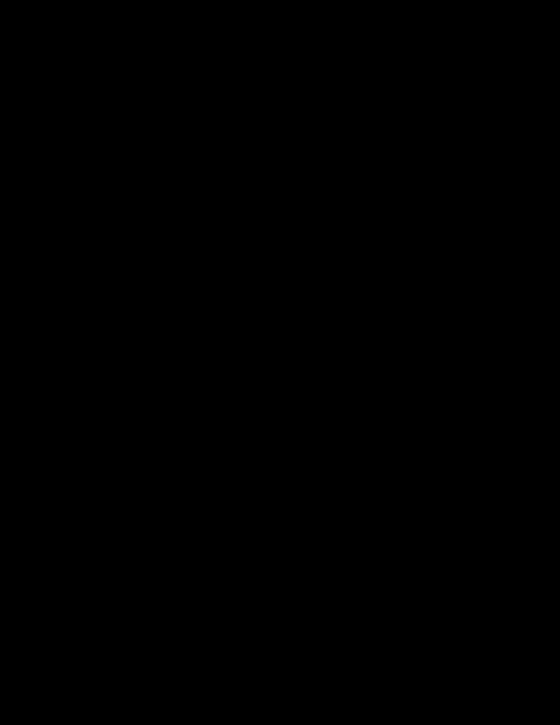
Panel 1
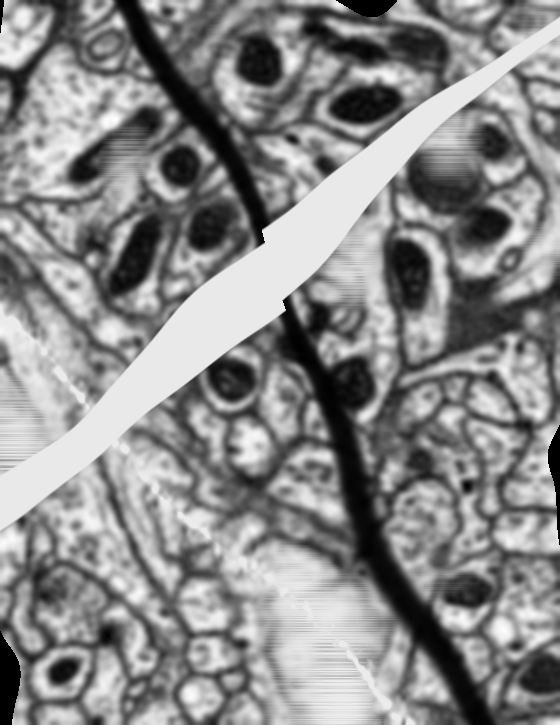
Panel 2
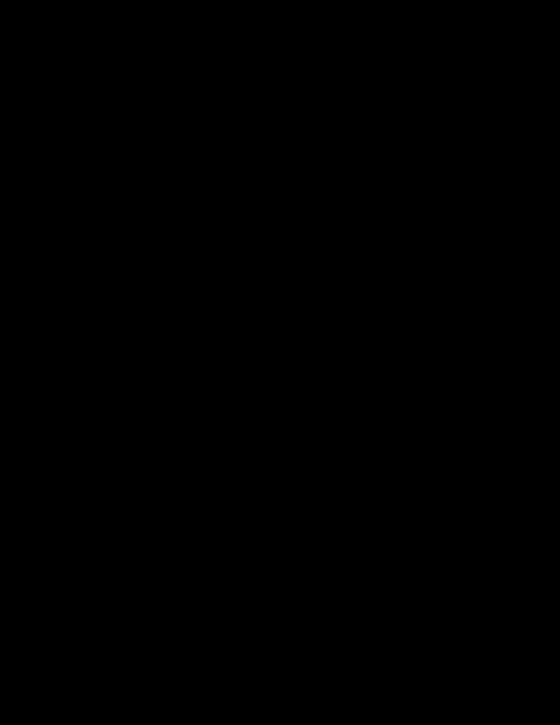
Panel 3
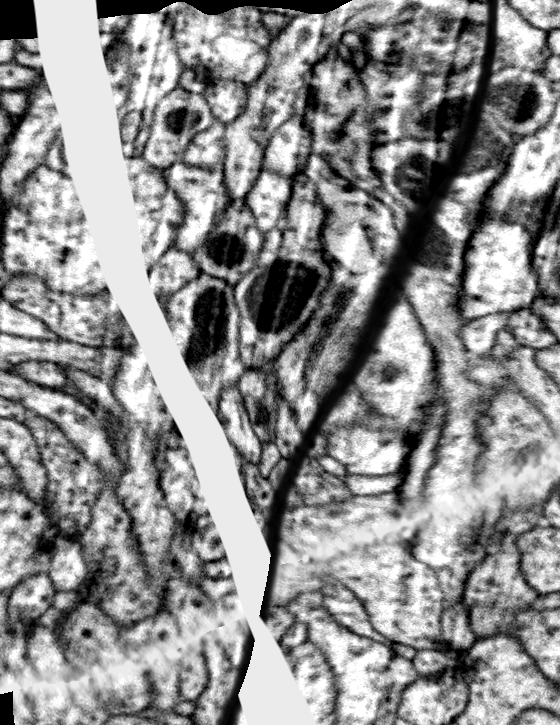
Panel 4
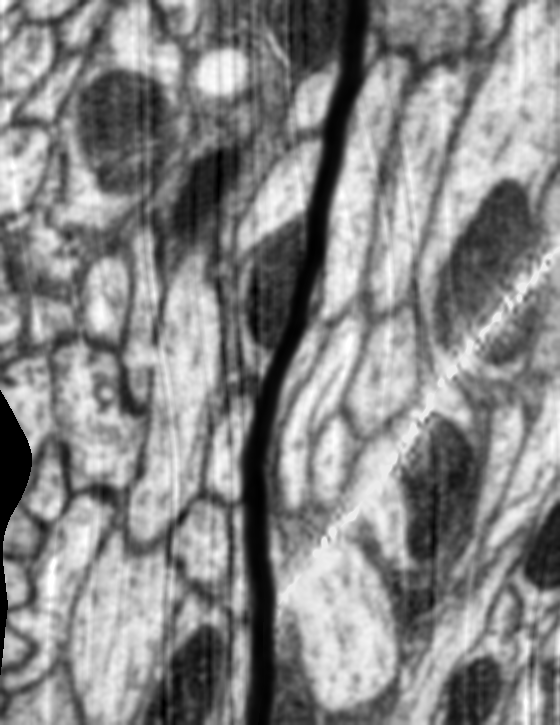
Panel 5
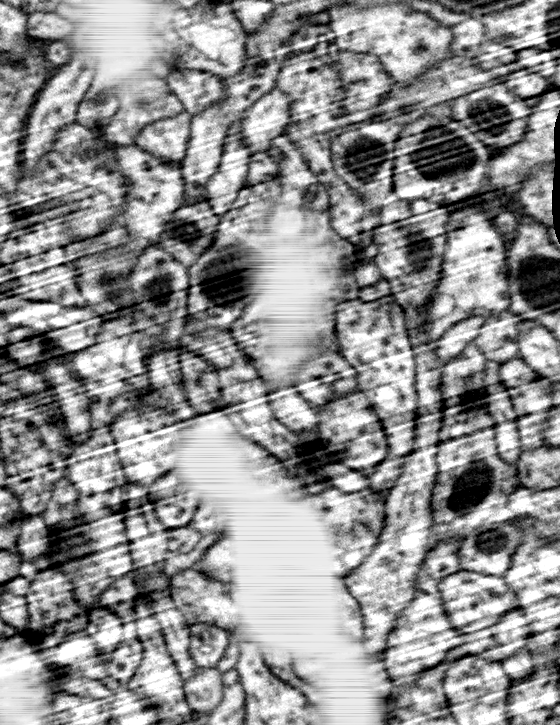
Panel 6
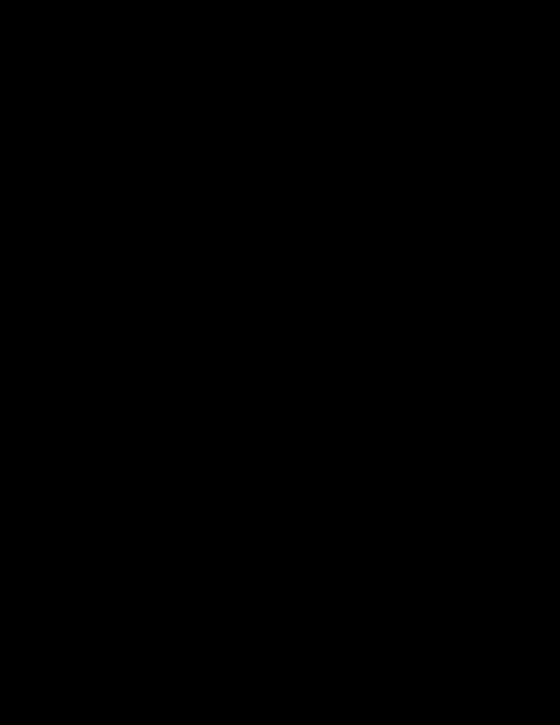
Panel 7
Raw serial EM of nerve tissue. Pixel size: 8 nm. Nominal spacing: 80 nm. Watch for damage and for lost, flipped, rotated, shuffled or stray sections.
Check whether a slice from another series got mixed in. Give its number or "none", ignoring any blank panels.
5

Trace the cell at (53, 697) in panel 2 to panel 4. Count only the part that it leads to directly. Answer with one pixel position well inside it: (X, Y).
(122, 686)

